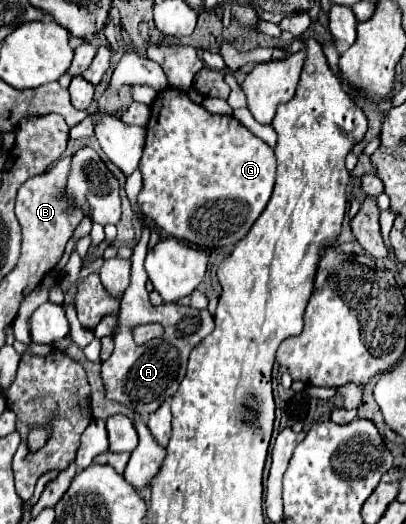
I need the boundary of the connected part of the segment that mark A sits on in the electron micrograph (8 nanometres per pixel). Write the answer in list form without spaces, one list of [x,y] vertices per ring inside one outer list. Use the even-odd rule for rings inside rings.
[[[144,226],[142,236],[134,248],[132,254],[132,274],[130,274],[130,286],[126,288],[122,296],[122,308],[120,308],[120,330],[114,336],[114,352],[112,356],[102,364],[102,380],[106,386],[106,396],[118,404],[128,406],[130,410],[148,416],[156,412],[156,408],[174,396],[178,390],[180,380],[186,374],[186,362],[190,350],[206,338],[214,330],[214,318],[208,310],[196,310],[180,304],[162,304],[152,306],[148,300],[146,290],[146,270],[144,270],[144,256],[148,248],[148,234],[150,230]],[[158,322],[164,326],[164,334],[156,340],[150,340],[142,346],[132,342],[132,328],[138,324],[150,324]]]

